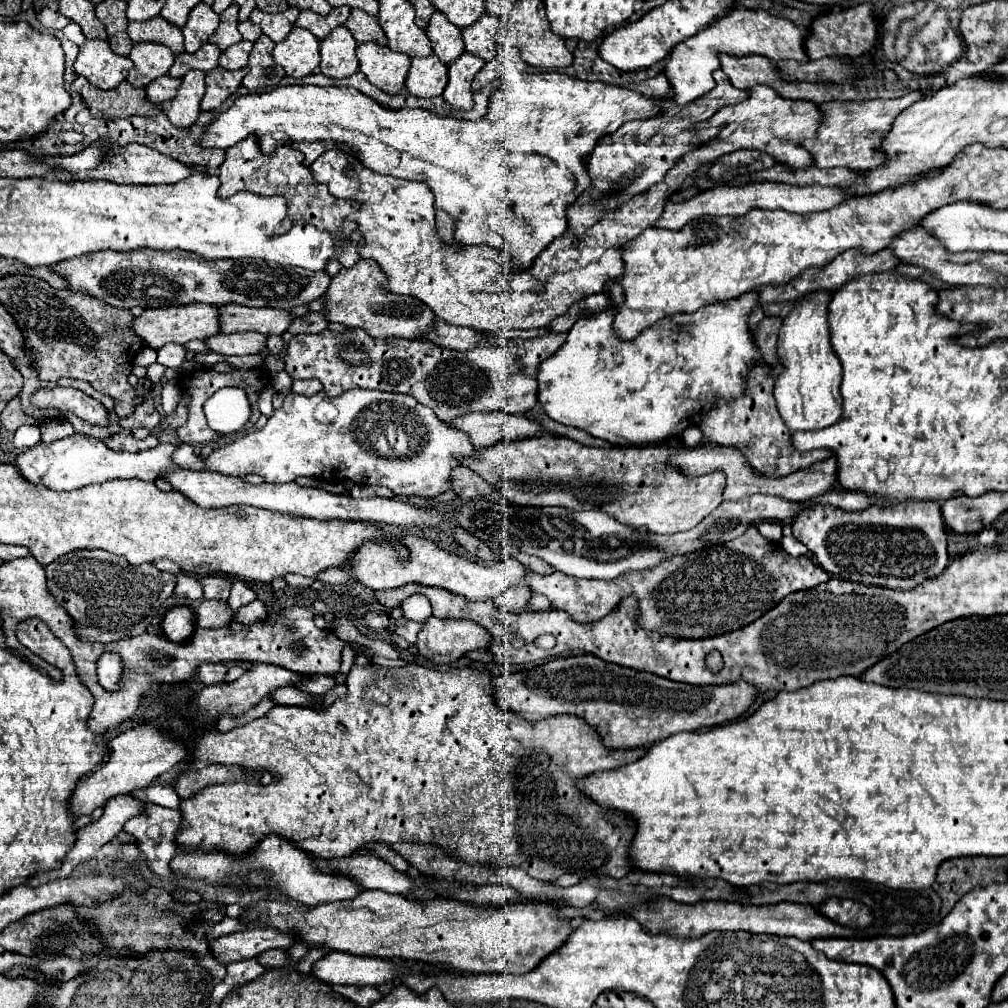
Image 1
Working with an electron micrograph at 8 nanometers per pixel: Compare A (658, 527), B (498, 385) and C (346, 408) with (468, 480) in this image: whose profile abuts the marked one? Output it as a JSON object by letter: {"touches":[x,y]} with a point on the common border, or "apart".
{"A":{"touches":[479,475]},"B":"apart","C":{"touches":[450,475]}}

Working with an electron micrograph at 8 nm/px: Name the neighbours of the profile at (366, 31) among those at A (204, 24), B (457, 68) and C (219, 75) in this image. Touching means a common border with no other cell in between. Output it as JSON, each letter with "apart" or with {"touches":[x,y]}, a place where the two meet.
{"A":"apart","B":"apart","C":"apart"}

